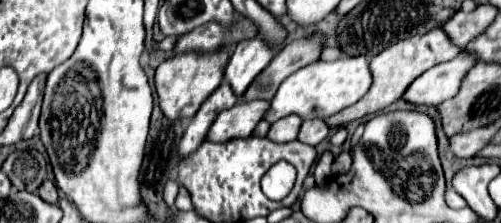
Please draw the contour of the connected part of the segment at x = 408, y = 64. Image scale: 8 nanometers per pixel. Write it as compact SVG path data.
M442 27L426 33L426 35L416 35L416 37L410 37L410 39L402 39L394 45L390 45L388 49L384 49L382 53L378 53L376 57L372 57L370 61L370 73L372 73L372 87L370 91L366 93L364 99L360 99L356 105L352 107L346 107L344 111L338 111L338 115L332 115L330 119L324 119L324 123L332 129L336 127L344 127L344 125L350 125L354 121L360 121L364 119L366 115L374 115L382 109L386 109L390 103L398 101L400 95L406 91L406 87L418 77L422 75L424 71L428 71L430 67L438 65L438 63L444 63L444 61L450 61L458 55L458 47L454 47L446 33L442 31Z

